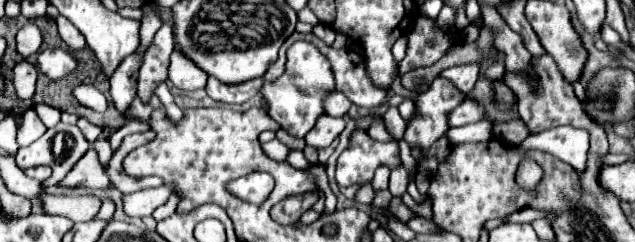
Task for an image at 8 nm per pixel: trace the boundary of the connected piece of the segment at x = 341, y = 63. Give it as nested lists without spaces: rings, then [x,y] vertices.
[[[294,32],[294,34],[282,44],[282,48],[280,48],[280,56],[278,56],[278,60],[268,68],[268,72],[264,74],[264,80],[276,80],[278,76],[284,74],[284,56],[286,56],[286,50],[288,50],[288,46],[292,46],[292,44],[298,42],[298,40],[306,40],[306,42],[316,44],[316,48],[328,58],[328,62],[332,64],[332,72],[334,72],[337,90],[342,92],[351,103],[360,105],[360,107],[379,107],[384,103],[387,91],[376,88],[372,82],[370,82],[370,79],[366,74],[364,58],[362,58],[360,54],[356,54],[356,52],[352,52],[352,50],[348,50],[348,48],[334,50],[334,48],[330,48],[328,44],[324,44],[322,40],[318,40],[314,34],[300,34],[300,32]]]

